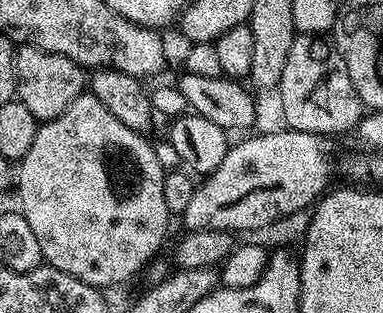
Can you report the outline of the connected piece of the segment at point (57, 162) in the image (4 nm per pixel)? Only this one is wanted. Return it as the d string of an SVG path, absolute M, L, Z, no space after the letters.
M89 93L76 97L60 117L39 122L32 146L16 163L16 207L32 228L49 266L93 287L107 289L128 282L161 249L172 222L164 201L166 171L156 159L151 140L146 138L108 113Z

